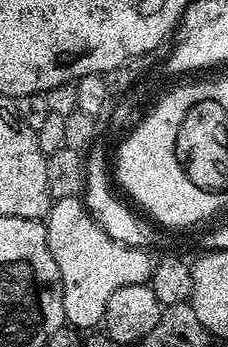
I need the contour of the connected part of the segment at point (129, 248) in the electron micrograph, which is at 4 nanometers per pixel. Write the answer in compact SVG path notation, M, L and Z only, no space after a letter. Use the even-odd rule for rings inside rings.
M79 196L54 201L45 217L49 254L61 270L63 319L76 330L95 330L102 325L109 297L121 286L145 284L151 279L153 256L142 247L115 241L91 216Z

